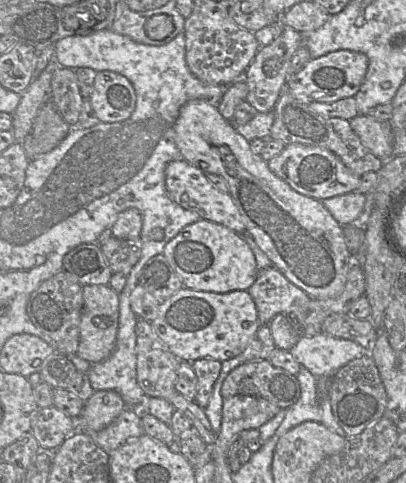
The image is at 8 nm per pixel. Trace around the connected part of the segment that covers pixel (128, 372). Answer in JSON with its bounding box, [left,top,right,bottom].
[87,263,148,411]

